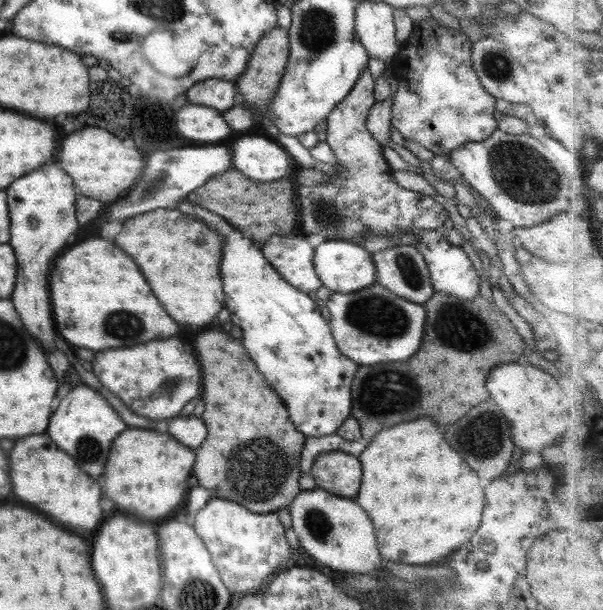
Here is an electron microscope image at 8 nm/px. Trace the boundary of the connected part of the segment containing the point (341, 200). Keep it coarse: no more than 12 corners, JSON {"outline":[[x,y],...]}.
{"outline":[[373,79],[323,119],[341,173],[299,182],[305,234],[358,244],[442,229],[433,196],[399,187],[365,129]]}

